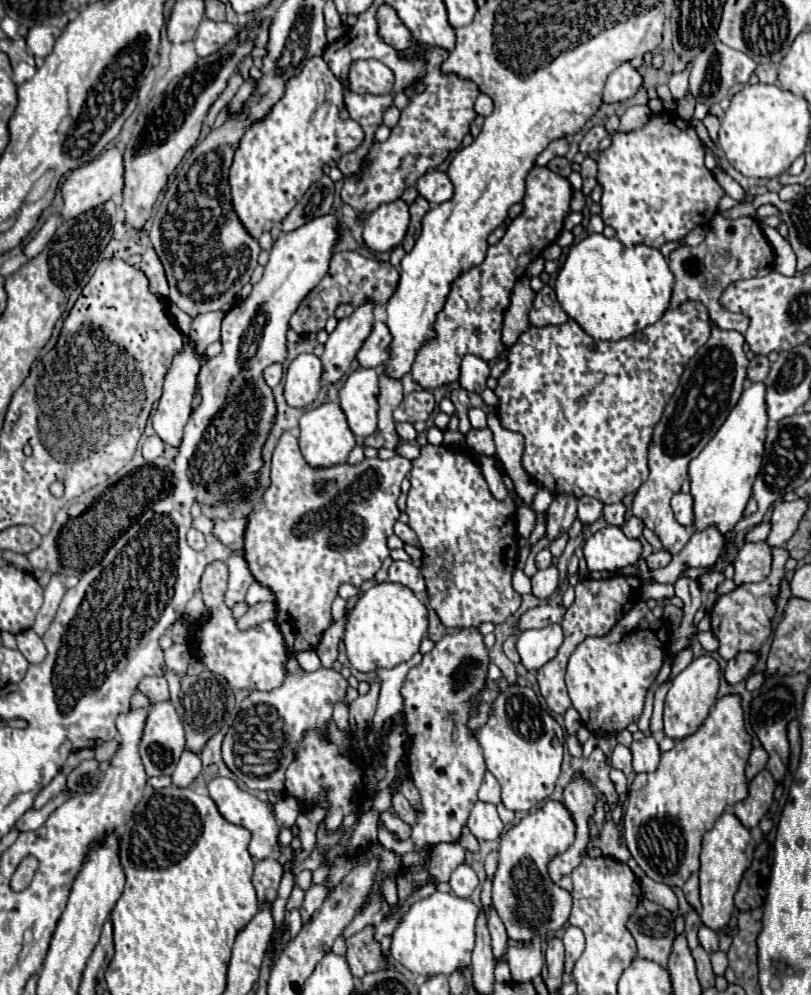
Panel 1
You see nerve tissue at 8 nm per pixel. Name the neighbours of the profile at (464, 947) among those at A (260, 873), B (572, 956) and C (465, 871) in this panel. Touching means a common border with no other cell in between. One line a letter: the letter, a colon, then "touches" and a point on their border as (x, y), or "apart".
A: apart
B: apart
C: touches (460, 896)

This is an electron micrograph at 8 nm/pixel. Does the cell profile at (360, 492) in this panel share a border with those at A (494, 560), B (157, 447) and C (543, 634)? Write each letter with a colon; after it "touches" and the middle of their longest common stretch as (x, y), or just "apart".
A: touches (411, 469)
B: apart
C: apart

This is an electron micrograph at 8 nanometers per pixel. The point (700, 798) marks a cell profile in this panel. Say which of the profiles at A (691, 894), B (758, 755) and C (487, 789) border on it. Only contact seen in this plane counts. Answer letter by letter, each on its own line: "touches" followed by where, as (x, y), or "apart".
A: touches (688, 878)
B: touches (746, 766)
C: apart

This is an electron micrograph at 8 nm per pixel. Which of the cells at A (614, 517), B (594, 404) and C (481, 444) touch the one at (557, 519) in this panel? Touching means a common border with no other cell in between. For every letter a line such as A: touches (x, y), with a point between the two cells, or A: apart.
A: apart
B: touches (567, 493)
C: apart

